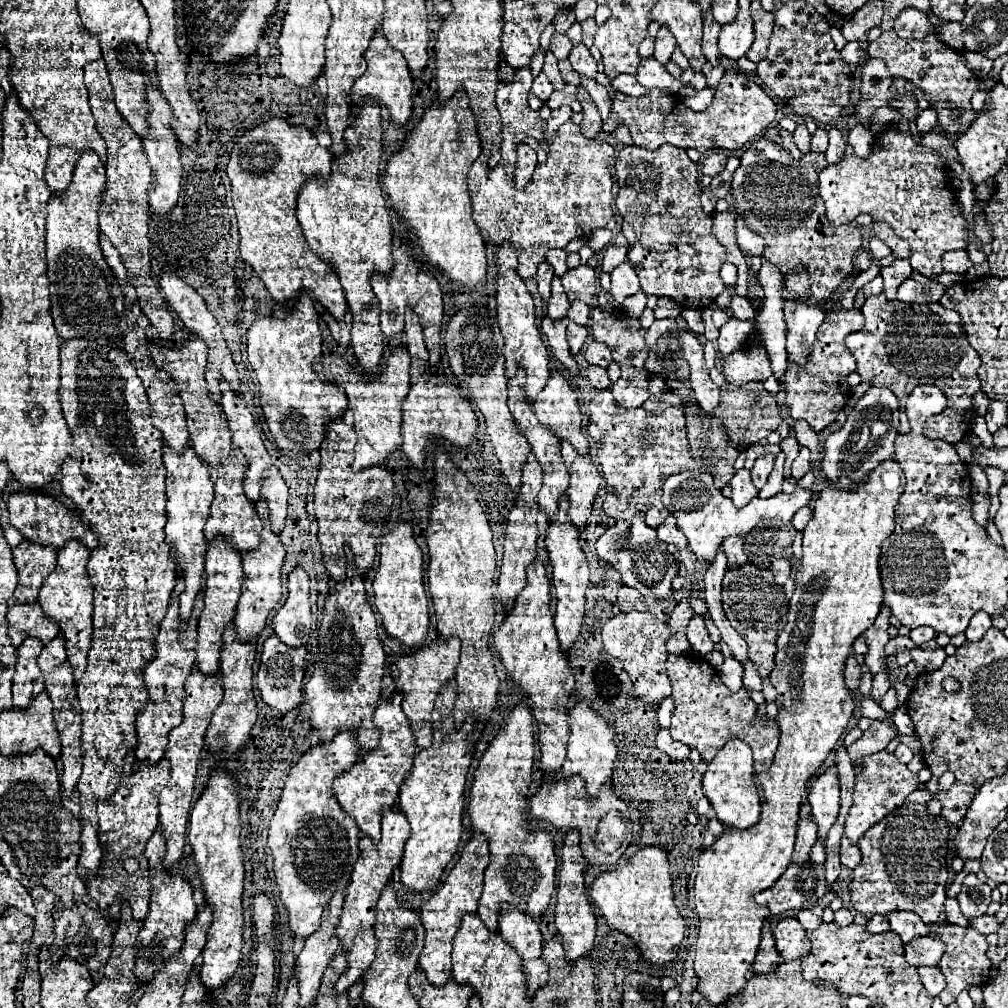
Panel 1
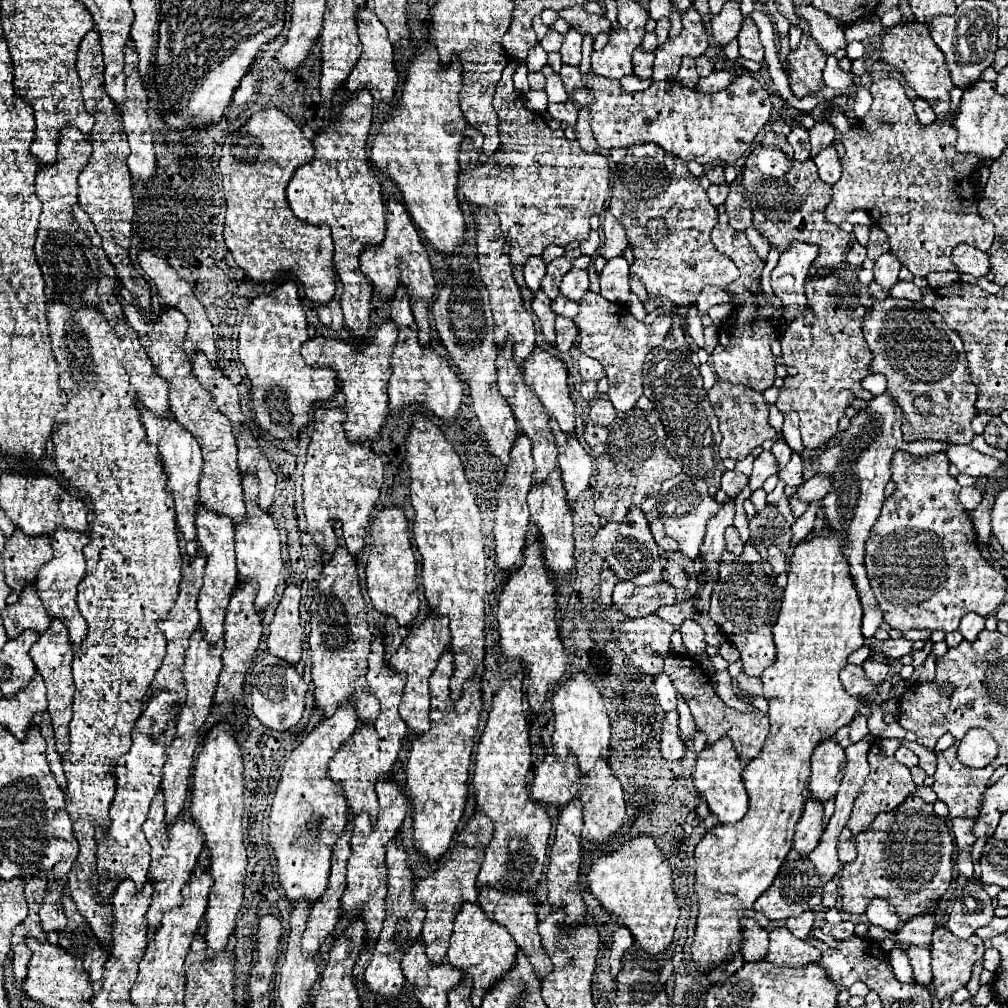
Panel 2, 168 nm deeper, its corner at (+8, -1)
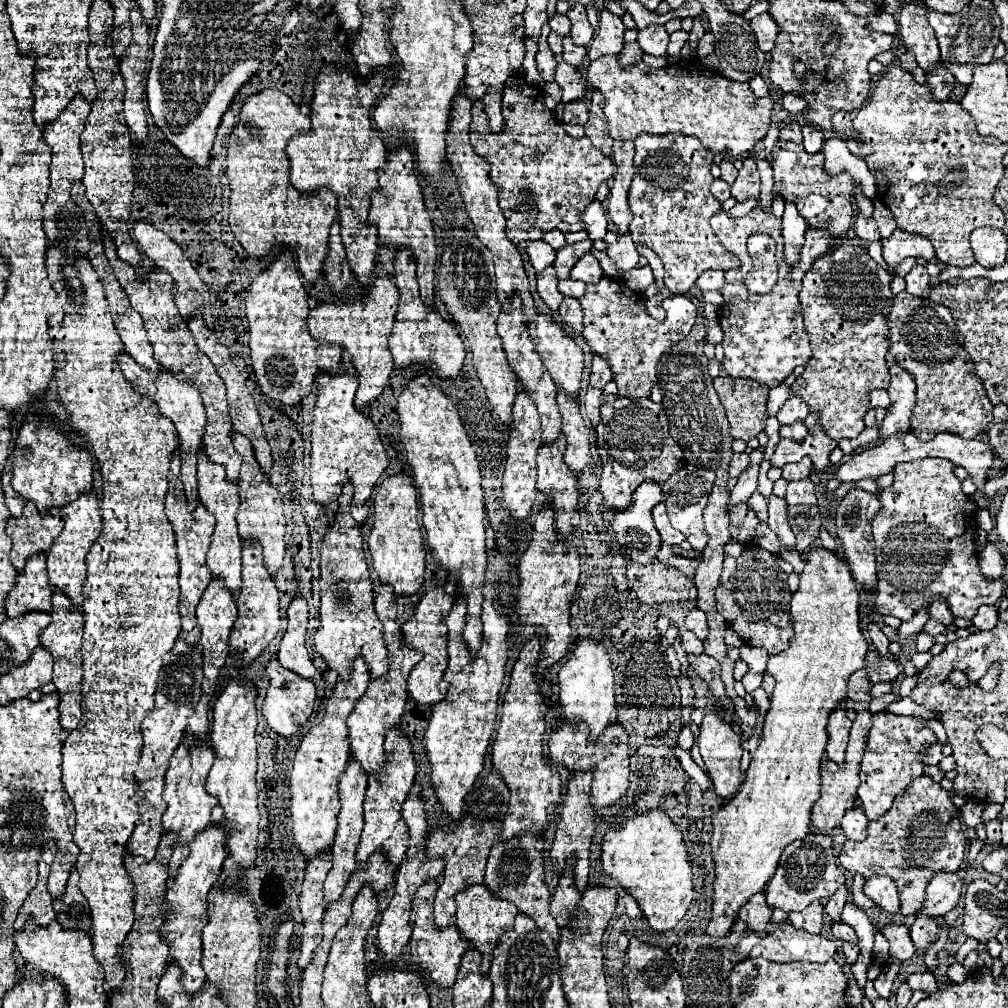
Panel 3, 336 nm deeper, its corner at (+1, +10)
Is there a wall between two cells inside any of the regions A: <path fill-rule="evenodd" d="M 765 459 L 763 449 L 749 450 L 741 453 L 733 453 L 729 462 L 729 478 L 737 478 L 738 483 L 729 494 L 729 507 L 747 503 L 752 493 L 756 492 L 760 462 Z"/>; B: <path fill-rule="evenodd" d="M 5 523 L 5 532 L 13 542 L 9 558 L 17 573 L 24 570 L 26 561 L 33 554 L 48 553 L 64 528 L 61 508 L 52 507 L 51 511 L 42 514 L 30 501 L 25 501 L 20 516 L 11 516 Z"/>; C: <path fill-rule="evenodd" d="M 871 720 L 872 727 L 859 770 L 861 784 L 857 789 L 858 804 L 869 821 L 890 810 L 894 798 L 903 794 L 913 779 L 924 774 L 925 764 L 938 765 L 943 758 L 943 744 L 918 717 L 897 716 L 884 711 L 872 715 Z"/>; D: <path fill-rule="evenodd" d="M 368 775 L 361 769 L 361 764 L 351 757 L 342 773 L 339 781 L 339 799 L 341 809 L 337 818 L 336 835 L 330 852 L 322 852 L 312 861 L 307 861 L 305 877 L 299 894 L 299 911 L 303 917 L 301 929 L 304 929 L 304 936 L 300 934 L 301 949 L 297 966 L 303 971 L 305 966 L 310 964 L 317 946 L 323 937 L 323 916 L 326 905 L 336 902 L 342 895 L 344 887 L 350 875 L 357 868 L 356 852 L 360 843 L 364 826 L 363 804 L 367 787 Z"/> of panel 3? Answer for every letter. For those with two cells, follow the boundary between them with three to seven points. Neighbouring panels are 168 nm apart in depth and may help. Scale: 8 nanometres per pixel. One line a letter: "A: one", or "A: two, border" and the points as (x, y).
A: two, border (749, 452), (748, 465), (738, 478)
B: one
C: two, border (938, 743), (929, 744), (922, 751), (920, 758), (924, 764)
D: two, border (330, 852), (331, 865), (322, 885), (325, 905)

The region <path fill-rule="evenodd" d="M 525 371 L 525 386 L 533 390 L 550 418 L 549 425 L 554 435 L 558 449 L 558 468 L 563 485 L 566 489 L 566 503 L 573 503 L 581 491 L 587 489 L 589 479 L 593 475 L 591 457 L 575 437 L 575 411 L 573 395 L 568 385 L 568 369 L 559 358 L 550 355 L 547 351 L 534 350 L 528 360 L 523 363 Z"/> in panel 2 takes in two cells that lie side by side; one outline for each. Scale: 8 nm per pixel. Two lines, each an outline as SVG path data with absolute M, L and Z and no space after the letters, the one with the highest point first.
M534 350L528 360L523 363L523 371L525 371L525 386L533 390L544 407L550 419L557 422L559 428L564 430L566 434L575 433L575 411L573 395L568 385L568 369L559 358L550 355L547 351Z
M550 419L549 425L558 449L558 468L566 489L566 503L573 503L581 491L587 489L593 475L591 457L579 443L575 434L566 434L557 422Z

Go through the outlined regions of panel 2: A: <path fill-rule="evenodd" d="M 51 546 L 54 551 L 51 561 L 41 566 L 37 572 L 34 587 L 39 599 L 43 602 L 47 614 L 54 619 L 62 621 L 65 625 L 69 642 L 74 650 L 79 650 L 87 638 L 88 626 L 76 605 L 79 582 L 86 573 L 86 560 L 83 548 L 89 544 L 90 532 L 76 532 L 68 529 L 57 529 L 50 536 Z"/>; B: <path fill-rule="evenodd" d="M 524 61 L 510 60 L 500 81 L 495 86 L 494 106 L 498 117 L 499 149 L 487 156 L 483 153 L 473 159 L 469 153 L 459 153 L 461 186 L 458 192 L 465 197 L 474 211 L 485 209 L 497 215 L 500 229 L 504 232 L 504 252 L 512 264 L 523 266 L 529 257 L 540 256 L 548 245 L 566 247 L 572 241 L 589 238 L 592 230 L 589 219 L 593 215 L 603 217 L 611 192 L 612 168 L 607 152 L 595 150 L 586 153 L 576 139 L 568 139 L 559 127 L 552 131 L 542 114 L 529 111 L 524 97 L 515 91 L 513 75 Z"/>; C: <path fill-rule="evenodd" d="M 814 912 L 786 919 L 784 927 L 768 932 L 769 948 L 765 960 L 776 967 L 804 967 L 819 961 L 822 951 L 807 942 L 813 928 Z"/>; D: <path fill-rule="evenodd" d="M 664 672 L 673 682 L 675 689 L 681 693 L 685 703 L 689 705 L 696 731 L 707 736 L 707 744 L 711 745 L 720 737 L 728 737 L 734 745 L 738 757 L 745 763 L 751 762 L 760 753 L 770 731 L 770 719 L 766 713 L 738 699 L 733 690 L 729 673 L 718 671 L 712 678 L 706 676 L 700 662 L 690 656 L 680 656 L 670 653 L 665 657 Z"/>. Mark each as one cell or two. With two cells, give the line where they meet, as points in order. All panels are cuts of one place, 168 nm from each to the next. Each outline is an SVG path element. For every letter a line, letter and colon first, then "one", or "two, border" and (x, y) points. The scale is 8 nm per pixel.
A: one
B: one
C: two, border (785, 925), (795, 936), (805, 940)
D: two, border (712, 678), (711, 682), (716, 694), (727, 705), (743, 711), (754, 709)

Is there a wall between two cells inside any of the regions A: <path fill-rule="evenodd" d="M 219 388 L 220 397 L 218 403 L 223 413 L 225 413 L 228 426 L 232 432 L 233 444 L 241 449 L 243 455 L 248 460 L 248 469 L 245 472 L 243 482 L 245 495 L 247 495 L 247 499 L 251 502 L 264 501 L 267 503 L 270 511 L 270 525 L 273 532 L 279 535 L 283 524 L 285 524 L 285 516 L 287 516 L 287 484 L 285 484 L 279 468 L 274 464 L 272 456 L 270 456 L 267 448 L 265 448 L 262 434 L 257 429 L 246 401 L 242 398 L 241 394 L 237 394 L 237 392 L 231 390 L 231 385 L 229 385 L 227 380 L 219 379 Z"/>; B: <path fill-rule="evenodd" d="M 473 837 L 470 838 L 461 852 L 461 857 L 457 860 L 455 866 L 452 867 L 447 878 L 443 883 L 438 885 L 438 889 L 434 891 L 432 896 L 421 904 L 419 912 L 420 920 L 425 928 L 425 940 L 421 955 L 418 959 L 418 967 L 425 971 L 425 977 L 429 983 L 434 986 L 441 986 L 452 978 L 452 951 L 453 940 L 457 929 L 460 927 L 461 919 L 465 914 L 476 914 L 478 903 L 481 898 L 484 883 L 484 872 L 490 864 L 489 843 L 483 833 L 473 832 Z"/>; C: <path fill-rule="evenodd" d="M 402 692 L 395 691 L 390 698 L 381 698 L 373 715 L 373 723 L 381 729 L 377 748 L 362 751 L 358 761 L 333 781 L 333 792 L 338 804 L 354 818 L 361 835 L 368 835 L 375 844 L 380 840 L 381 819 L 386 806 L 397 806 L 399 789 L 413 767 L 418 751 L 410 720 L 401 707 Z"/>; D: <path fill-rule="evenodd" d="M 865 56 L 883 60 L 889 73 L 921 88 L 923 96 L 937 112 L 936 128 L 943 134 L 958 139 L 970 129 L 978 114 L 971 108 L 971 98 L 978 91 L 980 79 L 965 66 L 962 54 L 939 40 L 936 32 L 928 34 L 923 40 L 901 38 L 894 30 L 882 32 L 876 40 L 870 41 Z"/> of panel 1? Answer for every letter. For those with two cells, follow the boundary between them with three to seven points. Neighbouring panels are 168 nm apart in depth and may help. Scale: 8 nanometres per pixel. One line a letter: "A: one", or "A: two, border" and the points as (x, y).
A: one
B: one
C: one
D: one

